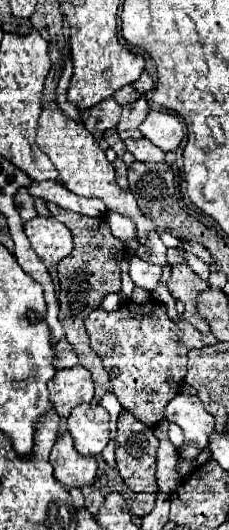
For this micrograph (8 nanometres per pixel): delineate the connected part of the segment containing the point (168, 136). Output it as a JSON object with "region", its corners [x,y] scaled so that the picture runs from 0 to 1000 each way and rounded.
{"region":[[[664,206],[629,225],[629,232],[611,236],[611,251],[681,277],[734,289],[769,285],[786,266],[803,262],[803,232],[760,213]]]}

